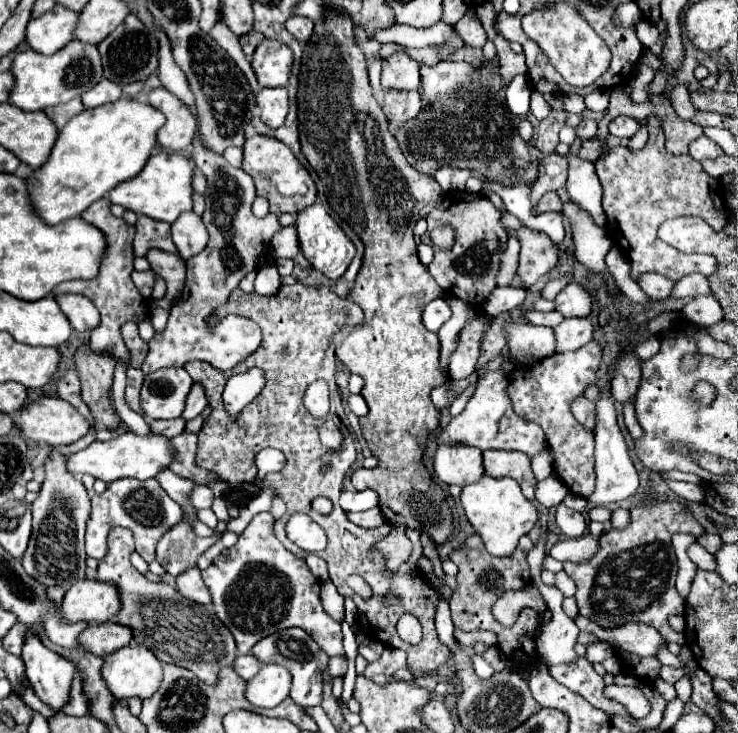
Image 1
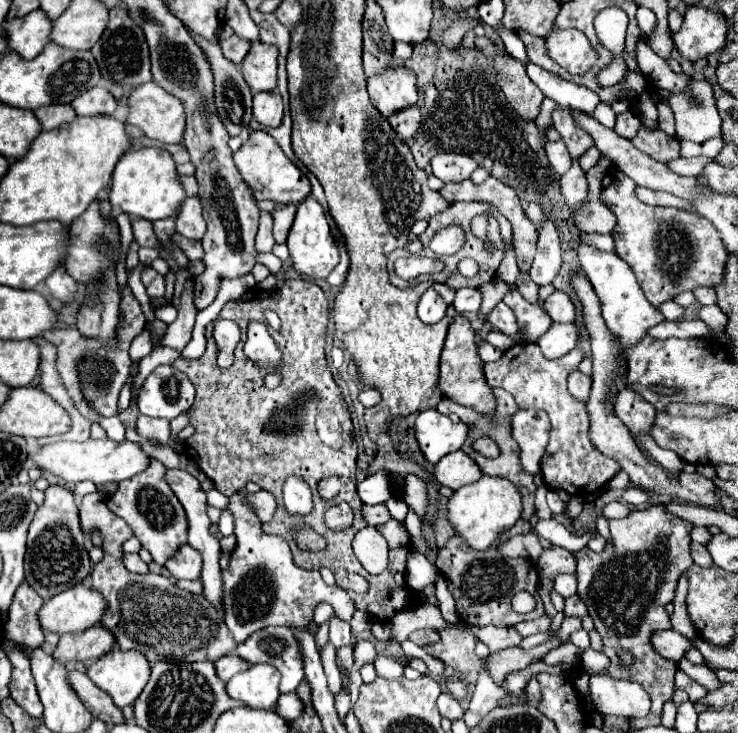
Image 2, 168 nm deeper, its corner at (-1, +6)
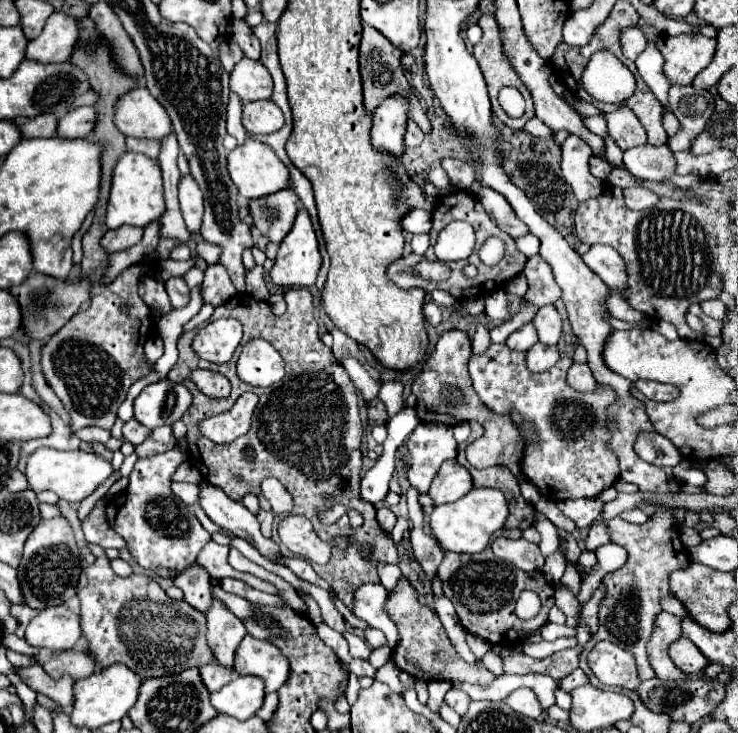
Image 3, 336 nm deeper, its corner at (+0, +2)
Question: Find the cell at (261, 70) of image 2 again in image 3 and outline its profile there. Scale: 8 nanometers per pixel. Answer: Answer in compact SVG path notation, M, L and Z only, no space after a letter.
M243 58L235 64L231 72L231 92L235 92L241 102L269 100L273 90L273 80L267 68L259 60Z

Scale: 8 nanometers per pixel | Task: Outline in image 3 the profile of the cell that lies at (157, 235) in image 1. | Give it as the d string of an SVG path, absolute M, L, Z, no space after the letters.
M199 242L199 246L197 246L197 256L205 258L209 264L215 264L215 262L219 260L219 248L215 248L215 244Z

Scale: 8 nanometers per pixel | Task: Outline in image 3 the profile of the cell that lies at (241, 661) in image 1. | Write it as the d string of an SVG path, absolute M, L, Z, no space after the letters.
M215 662L199 668L199 674L201 674L201 680L203 684L209 688L209 692L215 692L219 688L223 688L227 684L227 680L231 680L235 676L233 670L227 670Z

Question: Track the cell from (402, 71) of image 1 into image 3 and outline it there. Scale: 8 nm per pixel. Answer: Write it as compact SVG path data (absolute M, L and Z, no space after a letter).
M391 96L379 104L373 114L371 126L371 146L379 152L401 158L405 152L403 136L407 124L407 100L401 96Z

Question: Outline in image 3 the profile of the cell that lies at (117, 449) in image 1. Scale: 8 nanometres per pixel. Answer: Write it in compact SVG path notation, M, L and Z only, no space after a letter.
M39 448L35 450L29 460L27 460L27 482L29 488L33 492L43 492L43 490L51 490L55 492L59 498L67 500L67 502L81 502L83 498L87 498L89 494L93 494L93 490L113 474L113 468L109 462L105 462L103 458L99 458L97 454L89 454L89 452L81 452L81 450L73 450L73 452L59 452L59 450L51 450L51 448Z

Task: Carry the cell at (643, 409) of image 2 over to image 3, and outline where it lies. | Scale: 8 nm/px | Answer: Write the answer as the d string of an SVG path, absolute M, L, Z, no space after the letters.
M655 432L639 434L639 438L635 442L635 452L645 462L655 464L659 468L673 468L683 460L681 452L671 444L671 440L667 440L661 434L655 434Z

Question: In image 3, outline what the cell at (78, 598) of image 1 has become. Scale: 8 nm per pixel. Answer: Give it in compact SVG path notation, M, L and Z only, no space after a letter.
M65 606L41 610L39 616L35 616L25 630L25 642L29 646L49 648L55 652L73 648L79 638L81 638L79 614L73 614Z

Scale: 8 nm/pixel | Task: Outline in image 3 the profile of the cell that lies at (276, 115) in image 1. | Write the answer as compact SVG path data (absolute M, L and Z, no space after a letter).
M271 100L247 102L243 104L241 124L249 134L271 134L283 126L283 112Z

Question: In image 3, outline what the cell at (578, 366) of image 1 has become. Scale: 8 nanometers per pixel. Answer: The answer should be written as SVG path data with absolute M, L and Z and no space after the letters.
M491 344L483 354L473 354L469 360L473 388L479 394L481 402L495 414L509 416L511 412L517 412L523 420L519 426L519 434L525 440L531 436L535 438L537 444L525 446L521 472L543 498L549 498L553 502L561 502L567 498L595 498L605 488L613 486L619 478L619 460L615 460L615 454L611 452L611 448L607 448L607 396L585 396L575 392L565 378L571 362L571 358L561 358L551 370L533 374L525 366L525 354L513 352L505 344Z

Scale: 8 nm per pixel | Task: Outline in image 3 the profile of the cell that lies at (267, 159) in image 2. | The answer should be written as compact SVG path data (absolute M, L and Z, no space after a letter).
M247 138L245 144L237 146L233 152L227 154L227 170L243 198L261 198L281 188L289 188L289 174L283 162L275 156L275 152L269 146L251 138Z

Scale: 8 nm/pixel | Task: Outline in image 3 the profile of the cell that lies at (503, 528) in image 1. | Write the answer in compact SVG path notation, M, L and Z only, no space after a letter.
M473 488L461 500L437 506L429 516L429 526L439 546L445 552L475 554L489 544L493 532L503 528L507 516L509 516L509 508L507 508L507 500L503 498L503 492L495 488Z

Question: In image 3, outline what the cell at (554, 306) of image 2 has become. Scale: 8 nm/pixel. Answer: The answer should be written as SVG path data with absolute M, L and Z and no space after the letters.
M543 306L541 310L537 310L531 324L537 330L539 342L543 342L547 346L557 344L557 340L561 336L561 316L559 316L555 306Z

